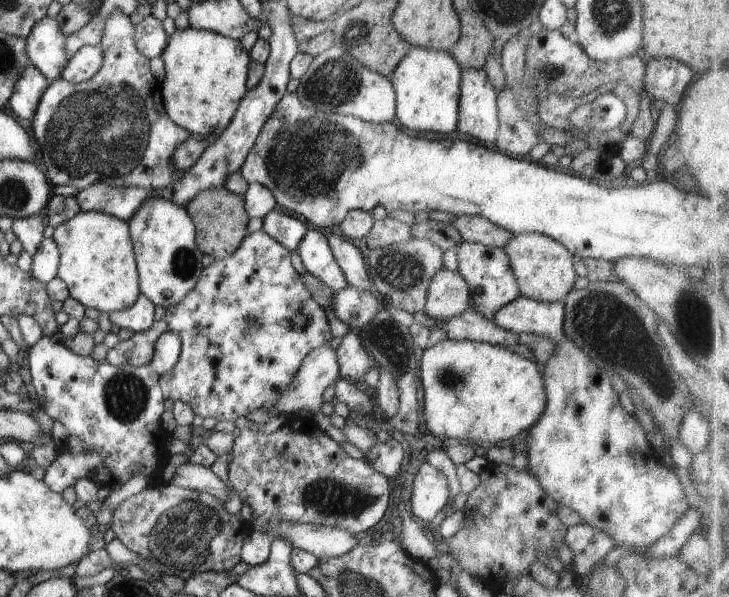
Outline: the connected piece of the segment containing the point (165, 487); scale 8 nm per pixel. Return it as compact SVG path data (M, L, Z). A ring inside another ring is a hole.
M166 481L156 485L148 485L139 494L124 500L116 508L112 519L112 528L116 539L138 556L147 559L152 565L159 565L163 574L188 579L195 573L207 571L228 571L241 562L240 535L243 521L239 515L229 514L223 503L209 493L195 492L178 487Z

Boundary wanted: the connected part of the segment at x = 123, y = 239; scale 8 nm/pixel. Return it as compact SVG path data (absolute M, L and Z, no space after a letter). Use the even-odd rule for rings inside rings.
M81 211L56 226L52 240L58 246L61 257L57 278L66 284L69 297L79 301L85 308L93 308L101 313L121 312L138 301L141 296L139 275L128 222L102 212Z

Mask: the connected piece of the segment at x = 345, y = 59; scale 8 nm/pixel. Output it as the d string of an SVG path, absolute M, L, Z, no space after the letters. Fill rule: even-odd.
M336 45L314 57L299 80L295 94L304 106L316 111L339 113L370 123L388 123L395 117L396 96L390 78L365 68Z

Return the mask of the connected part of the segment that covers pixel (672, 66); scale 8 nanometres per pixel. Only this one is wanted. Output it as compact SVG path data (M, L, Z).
M673 59L646 60L645 86L652 100L662 99L674 107L680 103L688 84L696 78L693 71Z

